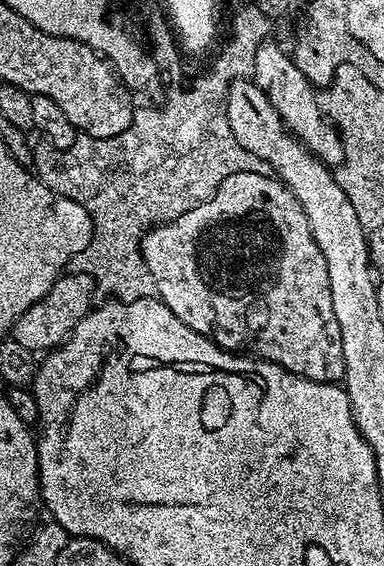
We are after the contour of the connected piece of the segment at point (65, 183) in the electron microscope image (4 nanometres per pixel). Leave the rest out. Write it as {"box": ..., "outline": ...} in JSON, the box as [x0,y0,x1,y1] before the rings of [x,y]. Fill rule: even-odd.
{"box":[31,103,259,301],"outline":[[[165,103],[160,111],[156,111],[153,107],[138,106],[133,112],[133,124],[127,129],[123,129],[123,133],[119,133],[115,137],[96,139],[90,135],[78,134],[75,145],[71,145],[71,149],[59,149],[54,143],[48,141],[34,142],[31,167],[37,178],[46,183],[54,193],[83,205],[83,209],[87,209],[87,213],[93,222],[91,241],[71,261],[72,270],[86,271],[100,290],[102,287],[103,290],[110,291],[113,294],[110,296],[121,301],[128,301],[152,296],[155,291],[153,277],[141,252],[141,239],[145,236],[146,230],[151,227],[158,227],[161,223],[170,223],[175,217],[183,217],[183,213],[195,209],[200,203],[211,198],[219,189],[219,185],[223,185],[223,181],[227,181],[227,177],[231,177],[235,173],[247,173],[245,167],[257,167],[258,159],[259,157],[255,157],[255,153],[251,153],[247,149],[243,151],[209,151],[209,103],[197,103],[197,107],[193,107],[193,103],[177,103],[177,107],[171,107]],[[181,119],[185,119],[185,123],[189,123],[189,127],[173,127],[173,135],[165,135],[165,123],[181,123]]]}

